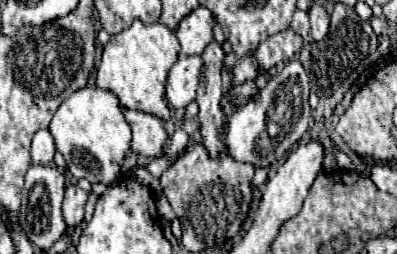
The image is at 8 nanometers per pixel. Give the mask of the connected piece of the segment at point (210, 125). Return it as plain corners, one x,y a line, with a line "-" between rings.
212,42
210,48
202,52
204,58
204,68
202,68
202,80
198,88
198,106
200,106
200,132
202,132
202,142
206,144
208,152
212,156
218,154
222,148
222,140
218,136
218,130
226,122
226,114
222,112
220,100
222,100
222,60
224,52
222,48

